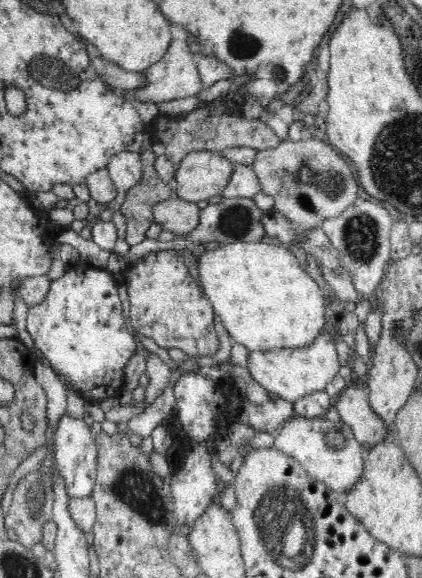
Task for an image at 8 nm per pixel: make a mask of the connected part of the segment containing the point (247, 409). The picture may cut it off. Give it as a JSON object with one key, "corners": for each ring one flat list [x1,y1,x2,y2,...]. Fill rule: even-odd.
{"corners":[[281,398,267,400,261,405,250,403,245,399,240,408,238,422,254,427,255,433,264,431,267,434,276,435,286,421,295,417,293,404]]}

